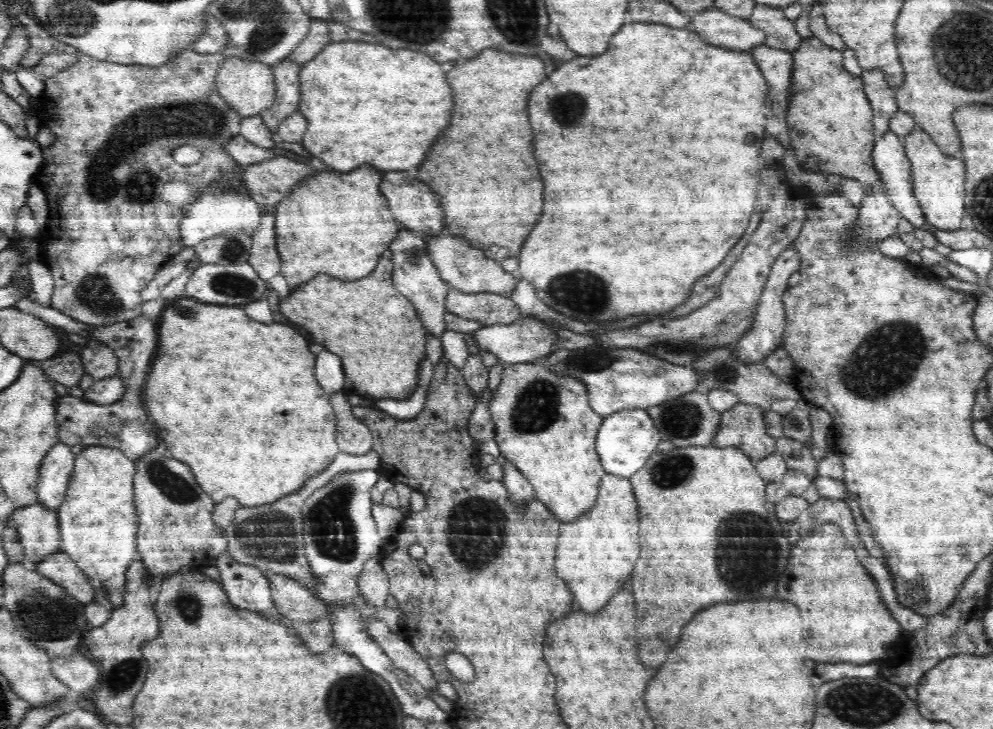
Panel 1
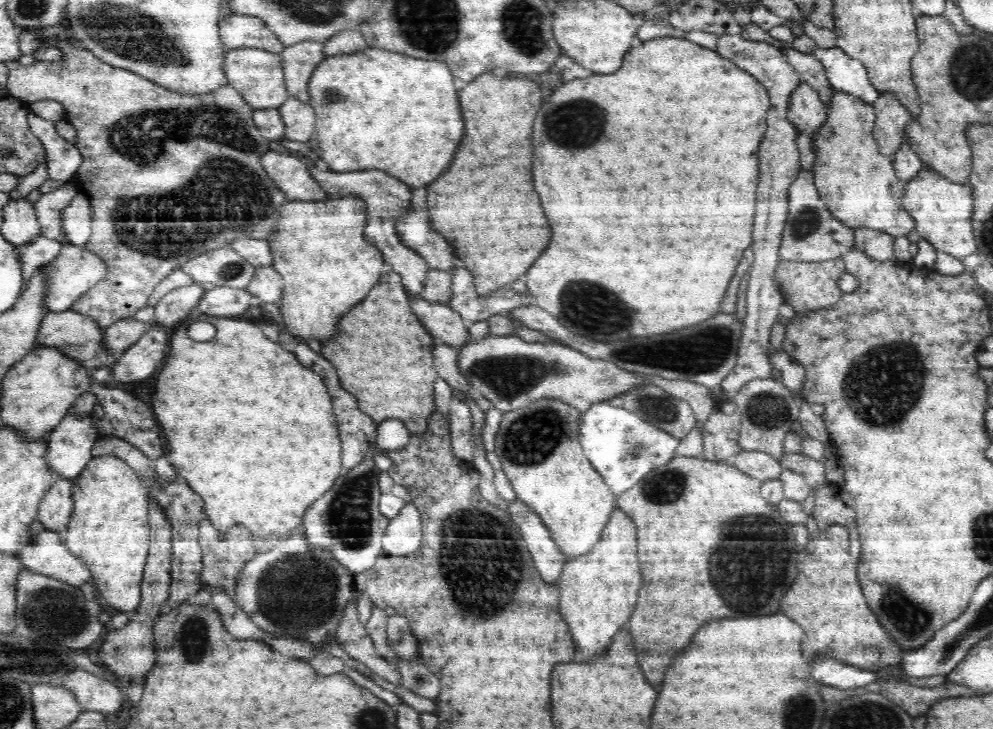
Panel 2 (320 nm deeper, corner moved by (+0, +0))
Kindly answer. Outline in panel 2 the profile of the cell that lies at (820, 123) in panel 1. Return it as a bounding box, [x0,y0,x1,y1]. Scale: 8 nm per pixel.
[812,89,916,236]

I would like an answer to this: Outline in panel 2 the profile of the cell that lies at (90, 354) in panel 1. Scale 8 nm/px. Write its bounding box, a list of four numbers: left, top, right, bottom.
[102,317,149,354]

